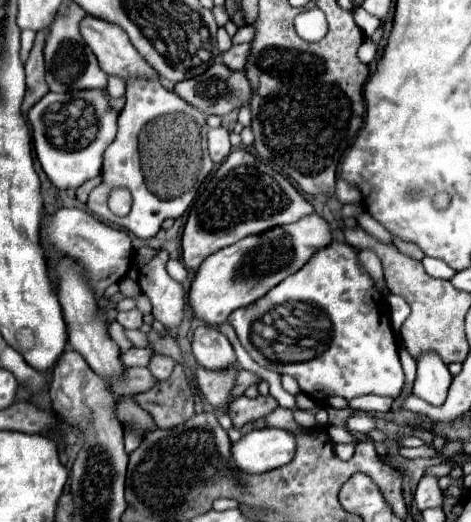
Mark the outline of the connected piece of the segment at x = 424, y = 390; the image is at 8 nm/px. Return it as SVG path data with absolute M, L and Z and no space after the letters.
M422 352L416 360L418 372L414 382L414 394L432 406L442 406L452 382L448 366L436 356L436 352Z

